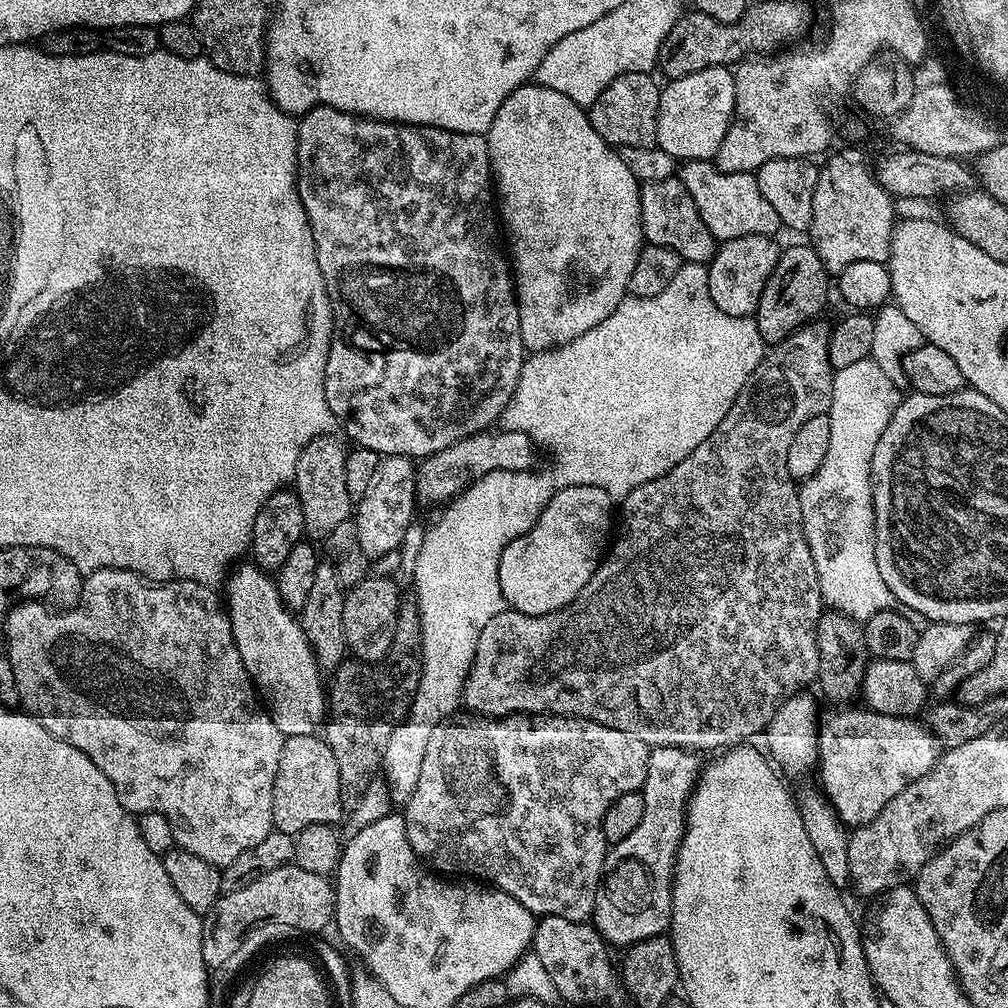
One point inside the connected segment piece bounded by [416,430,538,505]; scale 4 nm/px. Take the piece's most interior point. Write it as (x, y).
(446, 474)

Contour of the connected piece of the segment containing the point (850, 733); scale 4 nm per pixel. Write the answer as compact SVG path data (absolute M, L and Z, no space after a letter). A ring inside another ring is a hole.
M836 706L828 712L819 717L818 720L818 768L820 766L820 784L823 795L826 797L829 804L832 805L832 811L839 817L841 825L859 826L868 824L873 818L878 815L882 809L887 806L891 800L898 795L903 788L910 786L910 782L914 782L918 778L922 778L922 774L926 774L940 759L942 755L942 745L936 739L936 735L928 731L923 723L919 724L919 719L909 718L906 716L891 716L890 714L878 714L877 712L869 710L867 707L859 706L860 708L852 708L856 706Z

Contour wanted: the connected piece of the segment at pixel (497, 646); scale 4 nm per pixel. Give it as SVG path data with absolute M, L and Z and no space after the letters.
M812 322L797 329L765 355L764 361L756 367L744 389L736 396L726 418L718 422L702 446L697 446L691 454L682 458L674 470L638 486L629 496L623 497L621 504L624 505L618 508L618 531L600 565L596 567L596 573L590 582L586 582L586 586L582 586L574 602L562 606L562 610L537 616L505 610L486 622L486 630L482 630L478 638L474 662L464 679L462 704L465 709L468 707L472 711L469 713L480 718L517 714L578 716L582 720L593 720L614 730L622 730L622 734L634 734L634 738L642 738L649 749L687 748L705 754L711 748L723 750L733 744L751 741L751 736L759 737L768 727L776 707L785 698L807 689L804 687L819 677L816 627L822 611L820 587L814 570L814 558L804 537L800 493L792 475L786 470L786 454L802 422L825 415L832 401L834 369L828 361L830 328L827 323L820 323Z

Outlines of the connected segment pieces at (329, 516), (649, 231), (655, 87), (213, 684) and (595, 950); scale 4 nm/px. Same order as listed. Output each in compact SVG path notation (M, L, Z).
M332 434L318 436L310 442L306 442L302 454L298 454L294 491L297 498L300 499L304 530L309 537L323 538L328 536L330 530L334 530L334 526L349 520L354 512L354 501L350 498L350 490L346 490L346 448L343 448L334 437L335 435Z
M678 178L641 183L640 217L644 240L654 246L666 246L666 250L674 250L681 261L707 265L716 253L718 241L706 230L706 224L702 222L694 200Z
M627 72L614 78L614 82L610 82L610 86L606 86L606 90L602 90L602 94L598 94L592 107L587 109L587 113L594 130L598 130L598 134L602 134L605 142L617 149L626 146L657 147L661 85L655 84L651 80L652 78L646 72Z
M103 568L84 576L82 598L73 608L51 612L47 608L49 605L39 600L17 602L8 611L2 628L8 639L8 661L20 695L20 704L38 722L42 722L42 726L46 726L46 730L50 730L54 738L74 746L74 750L82 750L82 754L86 754L86 758L90 758L90 762L94 762L94 766L98 766L98 770L102 770L102 774L110 778L118 794L118 802L122 802L128 812L166 814L166 818L170 818L170 826L174 826L174 838L179 847L190 850L190 854L198 854L198 858L206 858L206 862L223 866L234 862L238 854L246 854L250 846L258 846L258 842L262 842L266 834L274 831L274 778L278 774L278 758L282 758L286 738L272 721L271 715L262 707L257 689L248 677L238 654L225 605L221 597L219 600L212 592L215 591L209 585L193 580L149 582L137 572L125 568Z
M541 916L537 919L530 948L538 954L542 966L546 966L554 986L558 986L561 1001L600 1004L603 1000L616 1000L622 996L622 984L614 960L612 964L606 941L600 937L595 924L557 916Z

